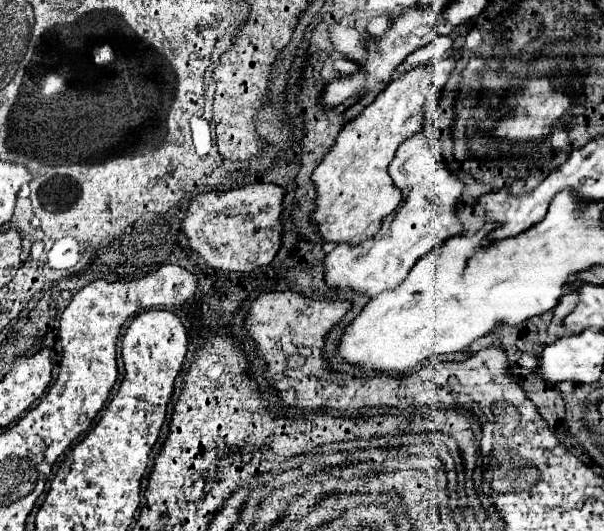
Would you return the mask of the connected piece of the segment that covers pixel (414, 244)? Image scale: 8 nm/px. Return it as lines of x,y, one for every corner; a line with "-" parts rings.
421,129
411,139
399,145
399,151
389,167
389,175
403,193
399,207
383,221
381,231
363,243
337,245
325,257
325,281
331,287
349,287
355,293
375,297
385,289
393,289
409,275
415,261
441,245
445,239
459,235
463,223
457,219
457,205
461,203
463,183
449,171
445,157
435,147
441,129

